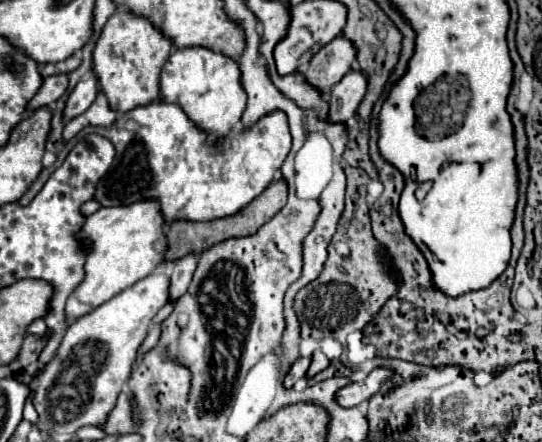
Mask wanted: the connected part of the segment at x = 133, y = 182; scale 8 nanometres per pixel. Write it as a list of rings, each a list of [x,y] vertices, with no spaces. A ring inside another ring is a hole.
[[[153,101],[149,107],[137,107],[129,113],[119,113],[115,123],[109,129],[103,127],[87,127],[79,135],[89,135],[89,133],[99,133],[105,135],[117,155],[107,171],[107,175],[99,181],[95,189],[95,201],[101,203],[101,207],[117,207],[117,205],[131,205],[135,201],[157,201],[165,229],[173,221],[193,221],[193,223],[205,223],[213,219],[223,219],[223,217],[233,217],[239,213],[243,207],[247,207],[257,195],[267,189],[277,171],[281,169],[289,149],[291,149],[291,135],[287,127],[287,119],[283,111],[277,111],[273,115],[267,115],[249,131],[239,131],[235,139],[231,139],[229,145],[213,145],[209,147],[205,143],[205,133],[197,131],[193,123],[189,123],[189,117],[181,111],[181,107],[173,107],[161,101]]]

